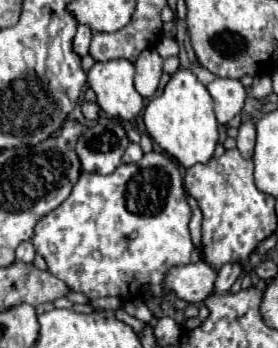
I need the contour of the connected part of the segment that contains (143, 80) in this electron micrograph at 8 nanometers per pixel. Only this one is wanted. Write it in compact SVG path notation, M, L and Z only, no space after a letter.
M148 48L136 60L136 78L134 84L142 98L152 98L162 76L162 58L154 48Z

